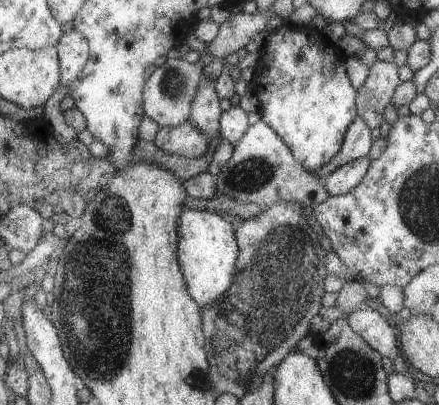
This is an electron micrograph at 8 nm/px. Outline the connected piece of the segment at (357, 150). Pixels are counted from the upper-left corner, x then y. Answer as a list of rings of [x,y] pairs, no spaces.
[[[359,115],[345,136],[345,143],[341,148],[341,153],[337,154],[337,157],[334,157],[332,162],[327,162],[325,166],[321,166],[319,172],[315,172],[317,178],[321,178],[322,181],[326,182],[335,170],[341,169],[341,166],[367,157],[367,154],[373,148],[371,130],[369,124]]]

